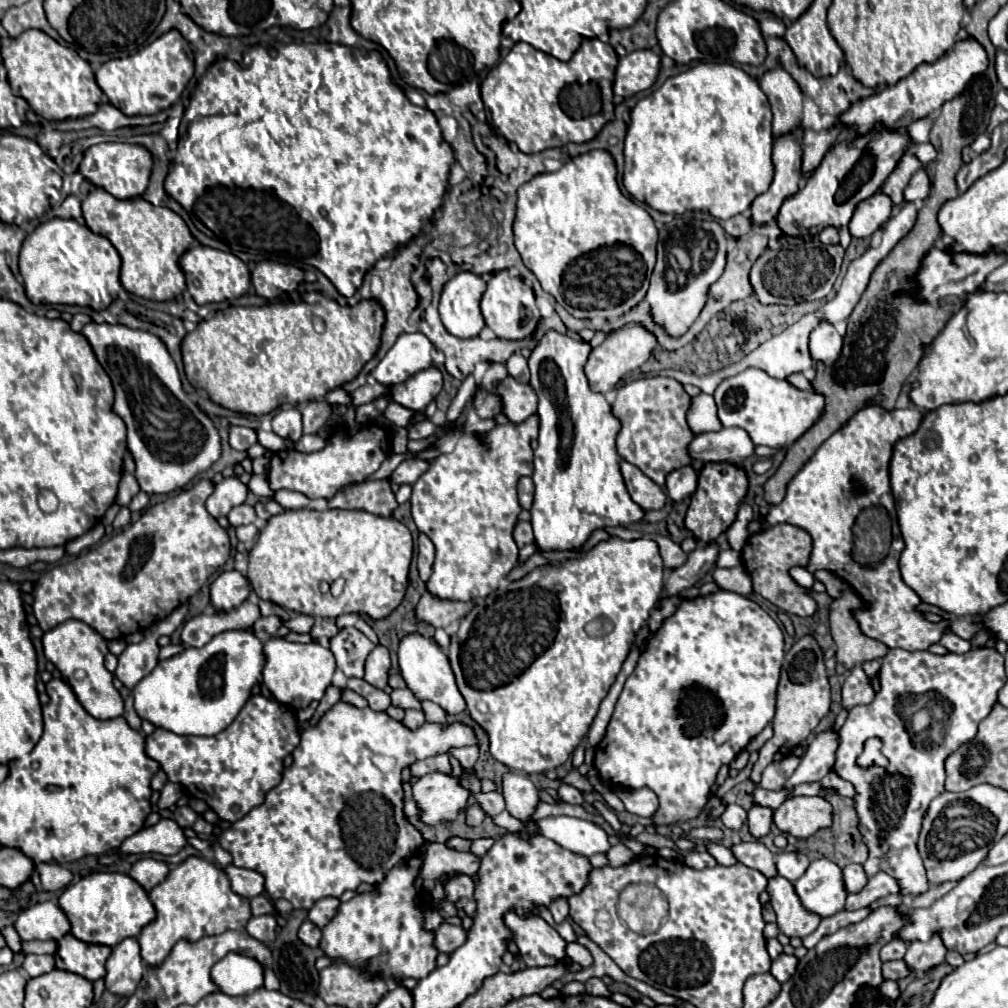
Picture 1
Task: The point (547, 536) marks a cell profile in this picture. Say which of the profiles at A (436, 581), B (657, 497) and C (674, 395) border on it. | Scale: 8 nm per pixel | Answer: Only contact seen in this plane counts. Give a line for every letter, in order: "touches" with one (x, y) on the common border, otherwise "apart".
A: touches (538, 426)
B: touches (627, 488)
C: touches (617, 432)

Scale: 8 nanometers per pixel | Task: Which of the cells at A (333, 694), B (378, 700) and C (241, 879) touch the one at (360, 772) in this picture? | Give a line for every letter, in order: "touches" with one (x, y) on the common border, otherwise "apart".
A: touches (324, 713)
B: touches (376, 709)
C: touches (255, 871)

